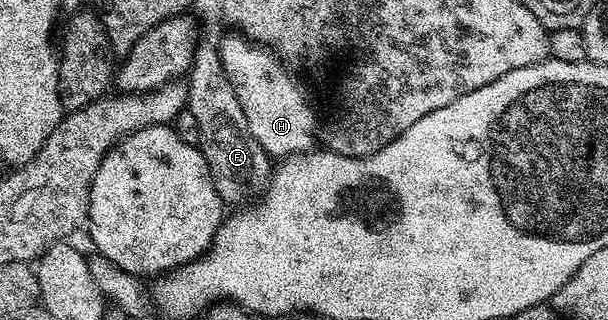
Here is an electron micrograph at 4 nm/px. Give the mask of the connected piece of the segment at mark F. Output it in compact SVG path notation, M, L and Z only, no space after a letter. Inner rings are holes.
M198 42L197 52L193 54L193 63L187 72L187 86L187 109L199 125L197 143L207 161L222 204L240 204L260 196L269 186L271 156L265 152L263 145L259 145L259 141L255 141L255 137L251 137L251 129L247 129L243 105L239 105L239 97L235 97L235 89L225 75L221 52L216 42Z

